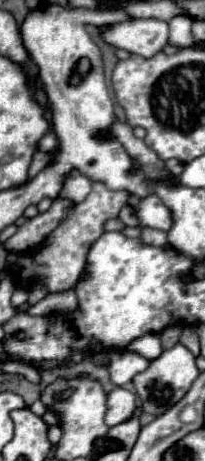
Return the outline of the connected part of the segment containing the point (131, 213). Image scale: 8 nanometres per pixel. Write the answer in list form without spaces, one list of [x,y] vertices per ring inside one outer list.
[[[123,206],[121,212],[119,212],[119,220],[125,224],[125,226],[141,226],[135,210],[131,206]]]

